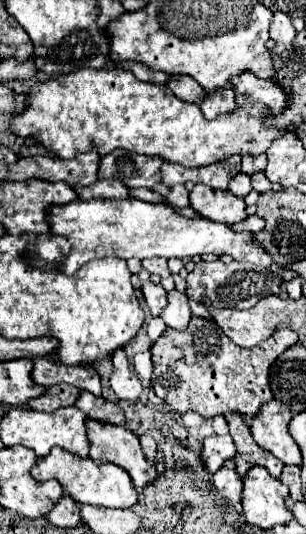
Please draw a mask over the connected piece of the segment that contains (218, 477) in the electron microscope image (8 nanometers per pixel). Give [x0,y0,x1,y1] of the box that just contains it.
[213,459,243,511]

